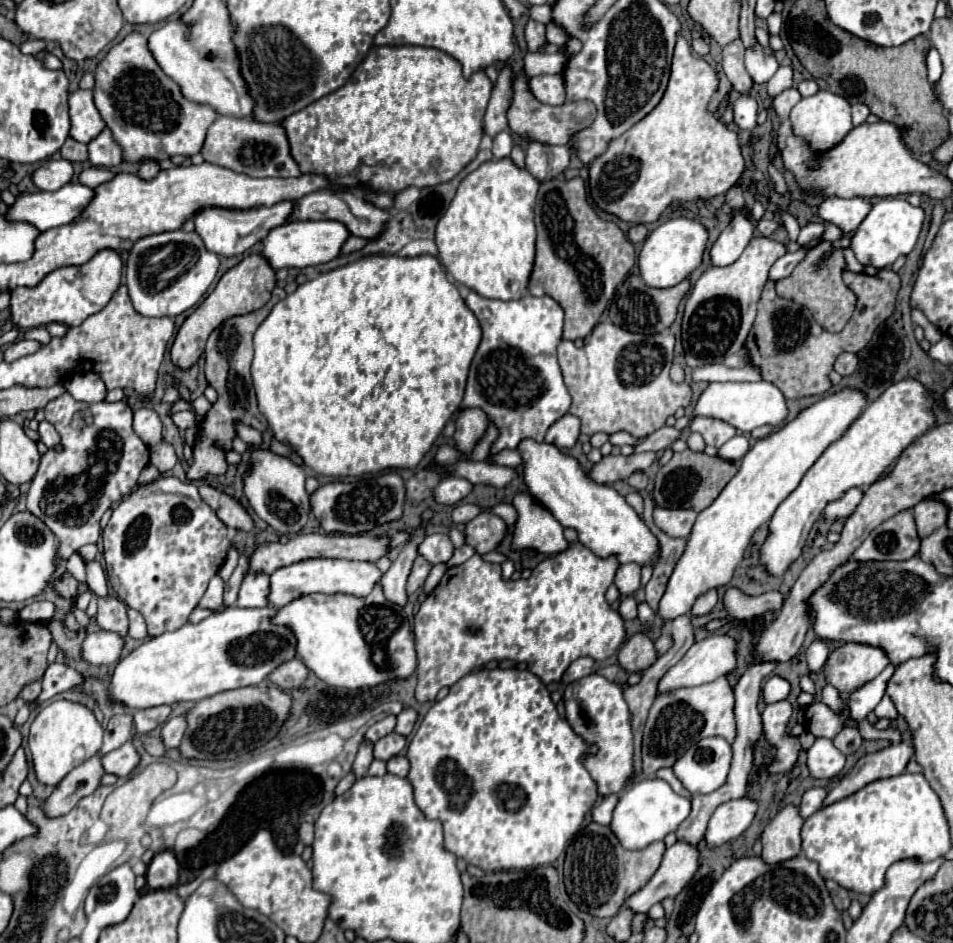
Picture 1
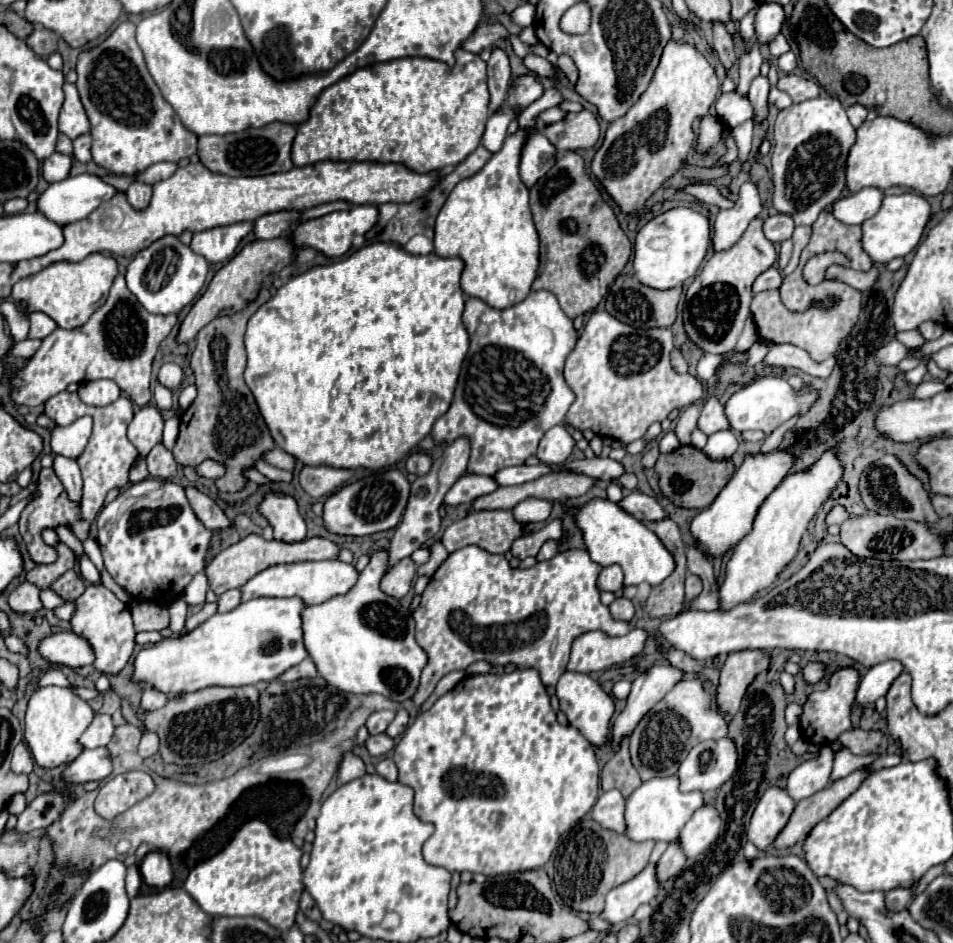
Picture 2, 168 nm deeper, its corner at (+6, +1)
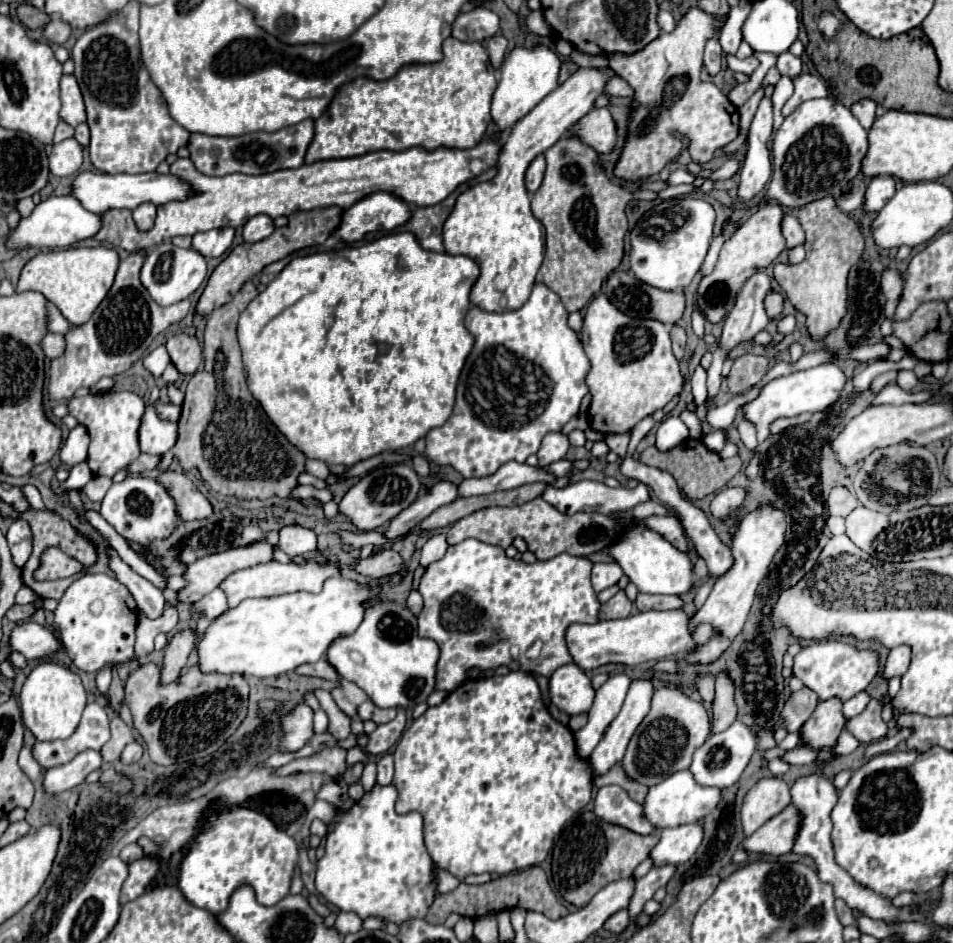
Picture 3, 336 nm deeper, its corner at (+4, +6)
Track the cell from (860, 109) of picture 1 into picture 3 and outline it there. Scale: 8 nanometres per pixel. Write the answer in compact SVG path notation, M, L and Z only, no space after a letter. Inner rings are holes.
M862 99L862 101L852 105L852 113L864 129L870 129L874 119L876 119L876 103L872 99Z

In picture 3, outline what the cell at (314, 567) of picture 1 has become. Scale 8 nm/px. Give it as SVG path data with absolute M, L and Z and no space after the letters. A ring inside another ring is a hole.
M268 561L262 565L254 565L250 569L242 569L238 573L230 573L226 581L222 581L220 589L228 597L228 607L236 607L240 601L250 599L250 597L274 597L274 595L284 595L284 593L294 593L294 591L310 591L318 593L328 577L340 575L338 567L330 561L326 567L318 565L316 561L308 565L296 565L296 563L276 563Z

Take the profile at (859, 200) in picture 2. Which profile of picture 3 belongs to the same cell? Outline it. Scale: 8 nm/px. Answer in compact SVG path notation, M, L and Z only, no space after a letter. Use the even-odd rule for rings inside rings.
M878 175L866 189L866 211L880 211L896 193L896 181L890 175Z

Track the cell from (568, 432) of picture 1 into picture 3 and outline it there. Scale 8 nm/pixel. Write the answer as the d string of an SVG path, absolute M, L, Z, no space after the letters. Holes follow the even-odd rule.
M548 433L542 439L540 451L538 451L538 465L546 467L546 465L550 465L554 461L564 459L568 447L570 447L570 443L568 443L566 435L562 435L562 433Z

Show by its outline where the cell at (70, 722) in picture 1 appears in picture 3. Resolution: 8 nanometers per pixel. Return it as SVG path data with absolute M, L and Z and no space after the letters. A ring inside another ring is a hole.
M46 661L36 665L32 673L26 677L18 701L20 701L24 725L34 733L38 741L66 739L76 731L82 711L86 707L86 689L74 671L58 663Z

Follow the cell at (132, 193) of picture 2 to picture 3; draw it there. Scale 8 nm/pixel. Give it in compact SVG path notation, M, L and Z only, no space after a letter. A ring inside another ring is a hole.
M142 203L140 207L136 207L132 211L134 215L134 223L138 227L138 231L150 231L154 225L154 217L156 217L156 207L152 203Z

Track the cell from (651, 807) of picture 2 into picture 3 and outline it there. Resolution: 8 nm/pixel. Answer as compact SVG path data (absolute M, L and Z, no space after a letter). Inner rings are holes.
M678 771L670 775L668 779L664 779L662 783L650 787L646 803L644 803L644 813L646 813L646 819L656 829L678 827L690 821L700 821L706 815L710 815L714 811L714 805L718 805L718 797L722 797L718 787L702 787L694 781L690 771Z

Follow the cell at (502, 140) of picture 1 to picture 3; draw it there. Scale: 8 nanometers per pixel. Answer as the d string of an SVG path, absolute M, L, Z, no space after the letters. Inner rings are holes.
M544 43L532 47L514 47L506 53L504 63L500 67L500 81L492 101L492 119L498 125L498 131L512 127L518 119L530 113L552 89L558 87L558 73L560 73L560 57L554 49Z

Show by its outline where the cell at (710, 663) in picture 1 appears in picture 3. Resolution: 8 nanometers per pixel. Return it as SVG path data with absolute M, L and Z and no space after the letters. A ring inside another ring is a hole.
M644 679L632 681L626 701L622 705L622 711L608 725L600 743L590 755L590 767L592 767L594 777L608 773L610 767L616 765L624 757L630 737L634 735L636 727L642 723L642 719L650 711L652 695L654 695L654 689L650 681L644 681Z

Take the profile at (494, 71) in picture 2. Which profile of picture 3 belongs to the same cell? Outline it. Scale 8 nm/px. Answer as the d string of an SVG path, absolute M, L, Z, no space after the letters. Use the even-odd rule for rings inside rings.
M500 33L492 35L492 37L486 41L486 51L488 51L488 55L490 55L490 61L492 61L494 69L500 69L500 65L502 65L502 61L504 61L504 55L506 55L506 49L508 49L508 41L506 41Z

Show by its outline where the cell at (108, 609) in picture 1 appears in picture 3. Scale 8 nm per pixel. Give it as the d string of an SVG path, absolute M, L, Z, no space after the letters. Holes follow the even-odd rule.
M88 573L76 579L54 609L54 623L60 631L60 641L82 671L100 671L106 665L118 665L134 657L134 629L138 623L138 607L130 591L110 575Z

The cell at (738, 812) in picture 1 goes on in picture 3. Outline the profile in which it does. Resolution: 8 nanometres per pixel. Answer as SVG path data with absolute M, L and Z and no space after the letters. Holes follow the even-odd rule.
M688 823L674 829L662 829L660 841L650 851L654 867L686 863L702 843L702 825Z

